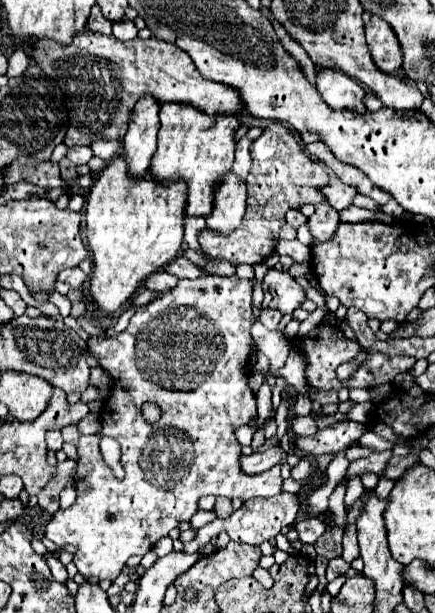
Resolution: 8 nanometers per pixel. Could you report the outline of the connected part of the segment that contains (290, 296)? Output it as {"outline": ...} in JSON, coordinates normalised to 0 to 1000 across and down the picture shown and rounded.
{"outline":[[[630,437],[616,440],[607,463],[616,470],[630,470],[630,476],[639,480],[639,506],[648,512],[671,512],[703,486],[699,470],[657,444],[639,444]]]}

